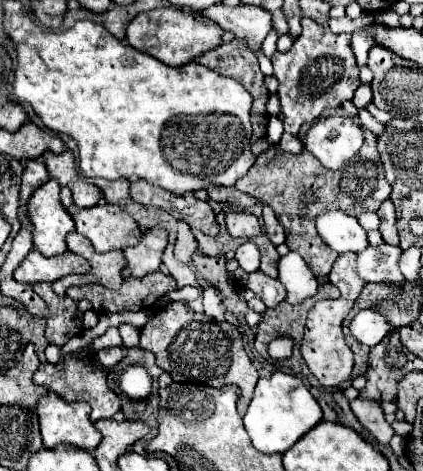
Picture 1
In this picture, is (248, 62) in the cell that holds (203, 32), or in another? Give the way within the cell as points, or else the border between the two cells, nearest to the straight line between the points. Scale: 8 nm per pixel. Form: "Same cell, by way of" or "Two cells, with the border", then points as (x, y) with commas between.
Two cells, with the border (195, 62), (195, 60), (198, 57), (201, 57), (202, 55), (204, 55), (204, 53), (210, 52), (212, 49), (218, 48), (223, 42)

